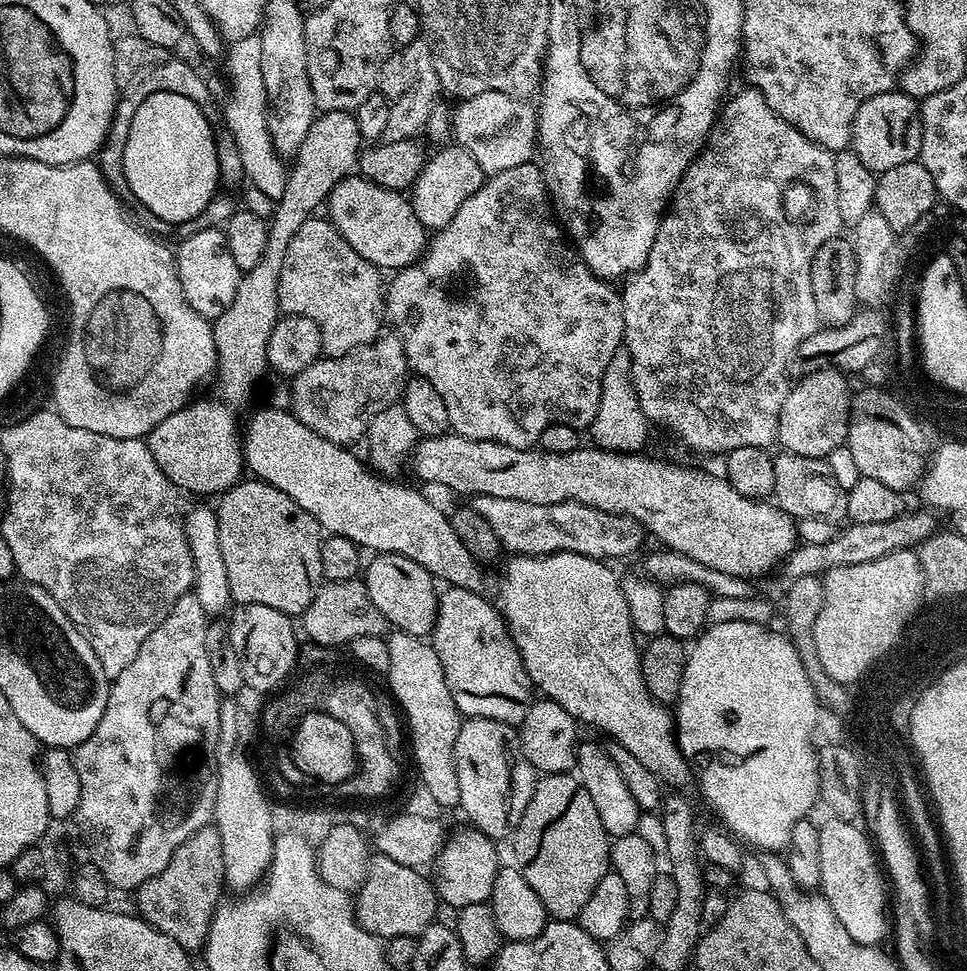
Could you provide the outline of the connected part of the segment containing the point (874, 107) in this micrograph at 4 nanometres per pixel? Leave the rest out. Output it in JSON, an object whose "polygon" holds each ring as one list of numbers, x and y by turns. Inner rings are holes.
{"polygon":[[899,90,879,92,874,94,874,98,866,98,866,102,858,106,858,114,854,114,850,150,862,158,862,166,877,174,894,170,894,166,902,166,902,162,917,159,922,150,918,101]]}

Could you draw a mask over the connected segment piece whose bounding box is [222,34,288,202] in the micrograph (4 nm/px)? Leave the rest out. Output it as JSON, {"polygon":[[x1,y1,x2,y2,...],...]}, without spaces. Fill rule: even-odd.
{"polygon":[[259,35,231,41,227,56,228,84,232,89,228,92,228,105,222,108,222,119,228,123,226,132,238,146,247,183,252,183,262,195,269,196,269,201,275,202,282,198,282,190,286,190,288,168,274,150,268,129,268,103,266,86,262,86,262,42]]}

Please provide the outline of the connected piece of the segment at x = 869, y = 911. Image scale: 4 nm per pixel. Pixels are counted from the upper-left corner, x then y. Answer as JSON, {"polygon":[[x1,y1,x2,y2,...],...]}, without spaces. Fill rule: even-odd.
{"polygon":[[828,818,825,824,819,825,818,842,822,853,819,891,826,898,826,902,830,902,830,910,838,914,838,922,846,926,846,934,850,934,854,942,879,945,880,939,888,932,888,916,884,913,886,880,869,833,867,836,858,825,860,824,851,820,835,818]]}

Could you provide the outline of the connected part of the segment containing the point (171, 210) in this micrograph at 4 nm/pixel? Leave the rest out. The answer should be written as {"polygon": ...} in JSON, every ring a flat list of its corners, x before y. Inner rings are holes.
{"polygon":[[151,94,134,112,134,118,129,122,126,134,124,169,126,182,130,182,130,190,134,194,136,204,144,207,145,213,158,214,159,218,177,226,196,218,217,195,220,171,216,149,217,133,212,132,212,125,213,121,204,116,203,110,190,98,181,94]]}

